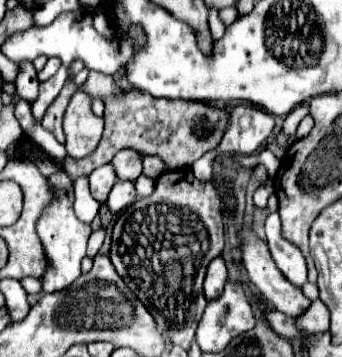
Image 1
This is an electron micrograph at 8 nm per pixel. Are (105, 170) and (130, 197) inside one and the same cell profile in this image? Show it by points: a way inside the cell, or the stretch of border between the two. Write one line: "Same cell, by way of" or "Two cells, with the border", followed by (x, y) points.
Two cells, with the border (105, 205), (107, 203), (111, 188), (114, 187), (114, 183), (117, 180)

